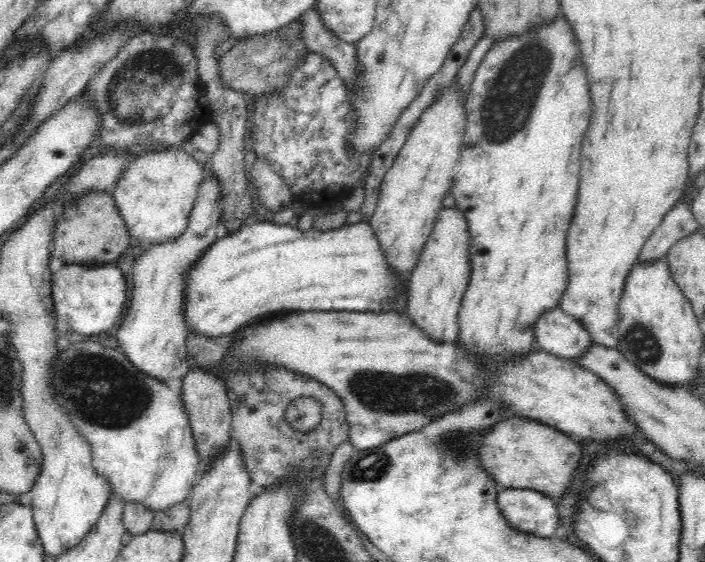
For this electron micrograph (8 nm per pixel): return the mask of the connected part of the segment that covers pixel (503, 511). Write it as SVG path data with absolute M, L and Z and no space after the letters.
M497 488L496 507L508 527L540 538L555 536L560 518L556 500L524 488Z

